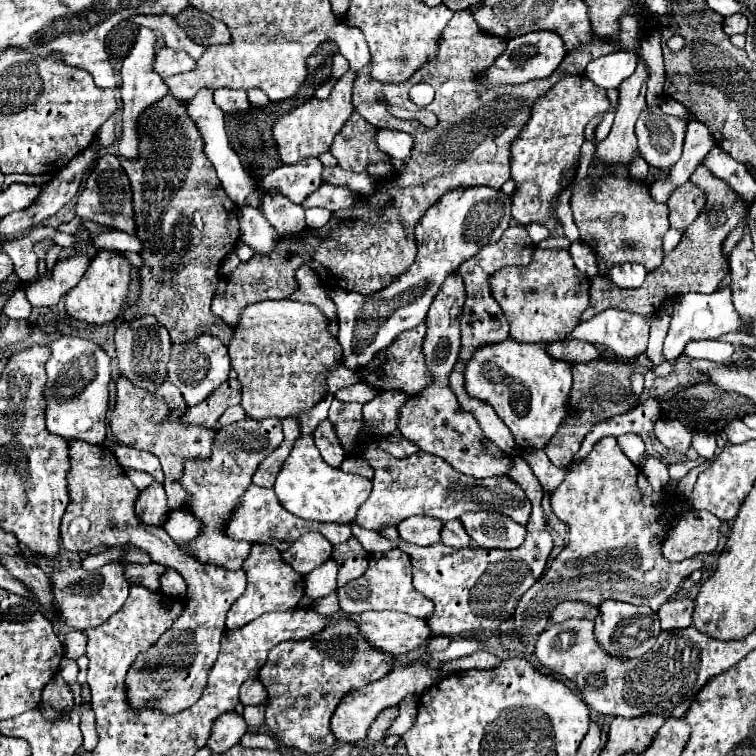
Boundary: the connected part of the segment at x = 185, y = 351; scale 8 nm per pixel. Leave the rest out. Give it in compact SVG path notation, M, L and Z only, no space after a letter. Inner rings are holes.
M204 334L180 346L172 344L172 358L168 362L168 380L180 390L188 406L196 406L202 400L206 400L220 384L228 380L228 372L230 372L228 348L218 338Z

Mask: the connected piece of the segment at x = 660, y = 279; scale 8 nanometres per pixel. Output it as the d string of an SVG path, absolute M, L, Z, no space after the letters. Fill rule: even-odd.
M698 166L692 172L690 180L706 192L706 208L704 208L704 214L700 214L700 218L696 218L696 222L690 226L688 234L682 236L678 248L664 258L660 268L648 274L646 282L640 288L618 288L606 276L594 276L594 280L590 280L590 306L582 314L582 320L592 318L594 314L606 308L618 308L618 310L652 316L664 306L664 302L670 296L678 296L686 292L712 294L718 290L718 284L728 274L728 260L722 252L724 240L728 238L732 230L736 230L746 220L748 204L730 188L728 182L714 176L706 166Z

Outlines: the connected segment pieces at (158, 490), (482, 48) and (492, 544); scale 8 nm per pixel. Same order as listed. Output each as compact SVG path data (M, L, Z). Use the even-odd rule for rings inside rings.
M152 482L136 500L136 516L152 526L162 526L168 518L166 492L160 482Z
M468 10L464 12L456 12L452 16L452 20L448 22L446 30L444 30L444 42L440 42L440 58L436 58L436 62L432 62L432 66L426 66L424 70L418 70L414 74L414 84L418 82L428 82L434 86L436 90L436 98L432 104L428 104L424 110L430 110L436 114L438 124L434 128L426 128L420 120L412 118L412 120L404 120L404 118L396 118L390 114L388 108L392 106L400 106L406 108L410 112L418 112L422 110L420 106L416 106L410 100L410 86L412 82L404 82L400 86L386 86L382 82L376 82L372 78L368 78L368 70L360 70L356 74L354 86L352 86L352 104L356 108L358 114L362 114L364 118L377 128L387 128L398 130L400 132L408 132L416 138L416 146L412 150L412 158L406 162L406 172L396 172L390 178L382 178L378 180L376 186L376 194L370 196L360 196L360 206L356 206L354 212L348 214L332 214L330 222L324 228L318 230L302 230L296 236L288 236L288 238L280 238L276 244L276 250L270 256L260 256L254 254L248 262L242 262L232 274L224 276L218 282L218 290L216 296L212 300L212 312L216 316L220 316L228 326L236 326L240 312L256 302L264 302L264 300L272 300L272 298L290 298L290 294L296 290L296 280L294 280L294 272L298 270L300 264L308 264L308 266L316 266L320 268L320 278L324 282L326 288L342 288L342 290L354 290L358 294L374 294L382 288L386 288L390 282L394 282L400 274L404 274L414 258L416 258L416 242L414 242L414 224L420 220L420 216L424 214L424 210L432 204L436 204L436 200L454 188L468 188L468 186L492 186L492 188L500 188L506 180L510 180L510 164L512 164L512 154L510 154L510 146L512 142L520 136L524 122L530 120L532 114L532 106L536 104L536 100L540 96L544 96L560 78L568 76L568 74L584 74L584 68L588 62L592 62L594 58L612 54L616 50L620 50L618 46L614 46L610 40L600 38L598 34L592 34L590 44L582 44L574 50L570 50L564 58L564 62L560 64L560 68L556 70L556 74L552 74L550 78L542 78L542 80L532 80L526 84L496 84L496 86L482 86L478 82L480 74L484 70L488 70L496 58L500 58L500 54L506 50L506 40L504 38L496 38L490 34L482 34L472 18L472 14ZM378 92L384 94L384 98L378 98Z
M468 512L460 518L468 536L480 548L518 548L526 538L526 528L496 512Z

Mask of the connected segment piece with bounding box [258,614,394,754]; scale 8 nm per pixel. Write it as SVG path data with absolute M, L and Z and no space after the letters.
M348 614L328 622L320 632L306 640L280 642L270 650L258 680L268 690L266 724L272 736L290 748L306 754L320 754L336 746L330 730L330 718L348 690L358 690L370 682L382 680L394 668L394 656L374 648Z

